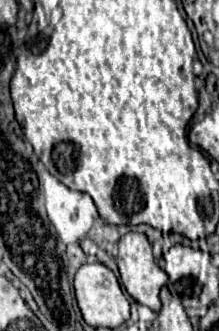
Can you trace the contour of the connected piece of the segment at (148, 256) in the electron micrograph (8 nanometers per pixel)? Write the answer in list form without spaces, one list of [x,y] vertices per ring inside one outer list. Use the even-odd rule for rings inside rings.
[[[126,233],[118,241],[120,253],[116,265],[120,279],[134,301],[148,305],[152,311],[160,311],[160,289],[168,281],[168,275],[158,267],[152,255],[152,247],[142,233]]]

